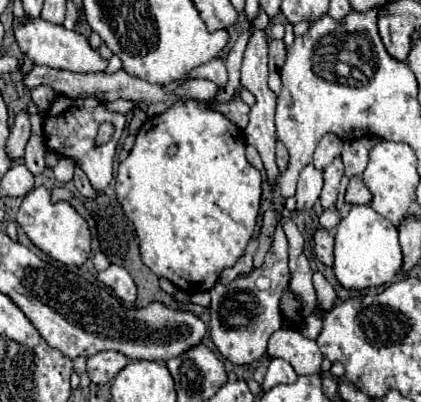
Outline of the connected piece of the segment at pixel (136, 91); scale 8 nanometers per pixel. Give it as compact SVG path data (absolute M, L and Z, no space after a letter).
M36 65L32 69L32 73L24 77L24 85L28 89L34 89L38 85L50 85L60 95L72 97L72 99L78 99L78 97L96 97L100 101L116 101L116 99L130 99L130 101L136 101L136 103L146 101L148 103L148 109L154 109L154 115L164 113L170 105L174 105L178 101L172 93L164 91L164 87L152 85L152 83L148 83L144 79L138 79L138 77L132 77L124 69L116 71L114 75L108 75L108 73L72 73L72 71L62 71L62 69L38 67Z

